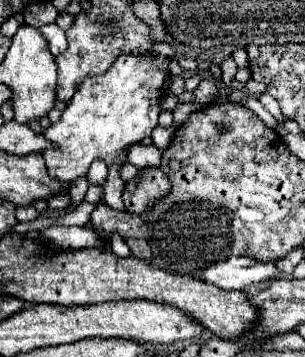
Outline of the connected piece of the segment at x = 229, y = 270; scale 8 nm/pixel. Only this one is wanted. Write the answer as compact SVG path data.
M236 258L208 266L202 272L194 272L192 278L214 284L222 290L244 290L248 284L260 284L276 278L280 270L274 262L258 262L254 258Z

